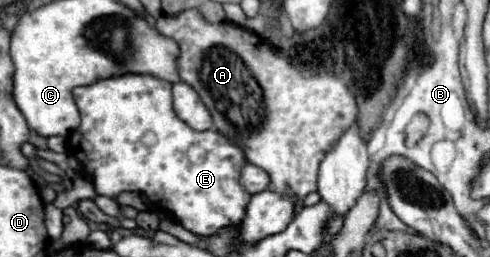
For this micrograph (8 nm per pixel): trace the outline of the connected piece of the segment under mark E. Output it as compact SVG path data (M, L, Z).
M120 75L120 77L110 77L110 79L102 79L94 85L86 85L86 87L76 87L74 89L74 101L80 109L80 115L82 115L82 125L80 125L80 141L78 141L78 155L74 153L74 157L80 161L86 177L94 183L94 189L98 195L106 195L110 199L116 199L122 191L132 191L132 193L140 193L144 195L150 205L154 207L160 207L164 209L166 213L170 213L184 229L188 229L190 233L194 235L202 235L202 237L210 237L210 235L216 235L220 229L224 227L236 227L242 223L242 219L246 217L246 207L250 203L250 193L240 185L240 173L242 173L242 167L246 165L246 157L244 157L244 151L242 147L238 147L236 143L230 143L230 139L226 139L220 131L194 131L192 127L188 127L176 113L174 113L174 107L172 107L172 85L158 79L158 77L152 77L152 75Z

